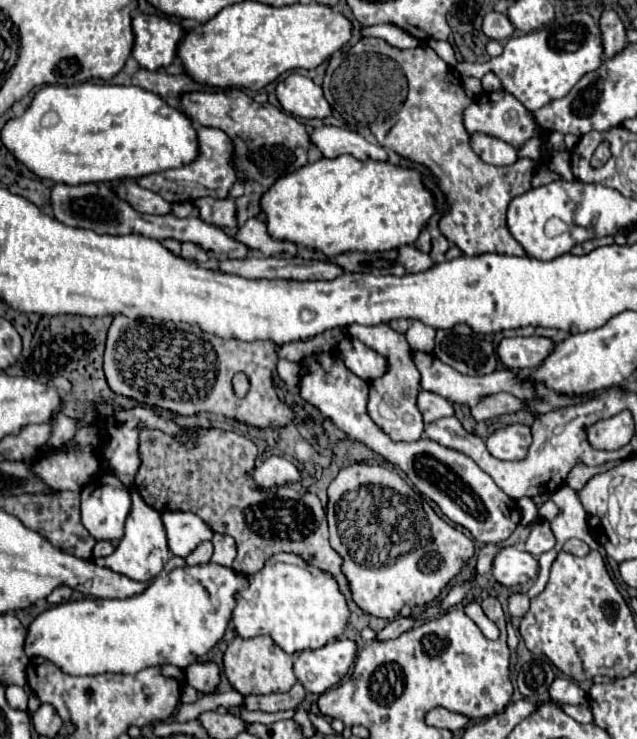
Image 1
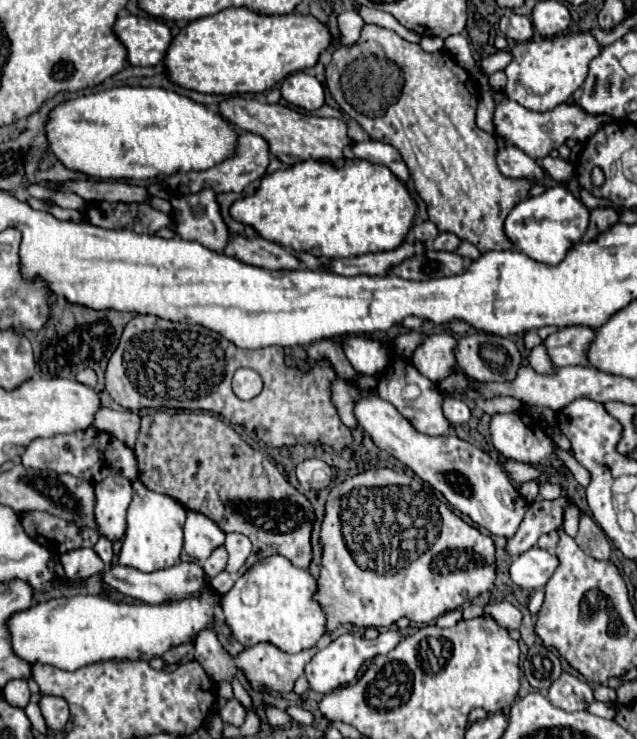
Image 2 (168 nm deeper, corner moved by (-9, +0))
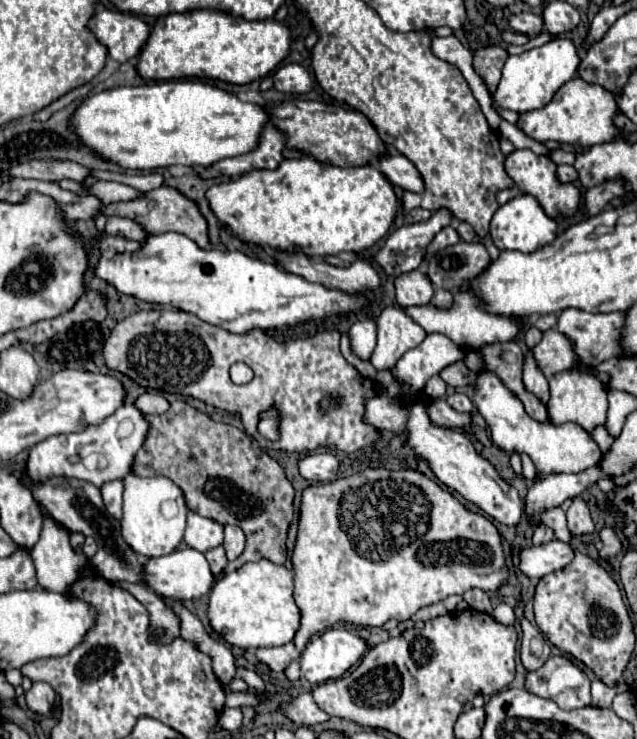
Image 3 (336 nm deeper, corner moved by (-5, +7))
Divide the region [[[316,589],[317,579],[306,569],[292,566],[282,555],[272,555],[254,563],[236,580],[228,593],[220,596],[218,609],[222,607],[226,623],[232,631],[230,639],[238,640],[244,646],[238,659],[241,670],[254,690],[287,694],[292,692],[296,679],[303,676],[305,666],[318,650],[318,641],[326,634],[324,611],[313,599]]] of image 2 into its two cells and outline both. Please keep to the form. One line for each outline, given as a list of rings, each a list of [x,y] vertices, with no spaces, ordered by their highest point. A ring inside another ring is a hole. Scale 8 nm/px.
[[[272,555],[254,563],[252,567],[236,580],[236,584],[220,596],[218,609],[222,607],[226,623],[232,631],[230,639],[238,640],[244,648],[250,648],[258,643],[267,643],[278,647],[286,653],[299,653],[305,649],[317,646],[325,632],[325,615],[313,596],[317,589],[317,579],[312,577],[306,569],[292,566],[282,555]]]
[[[258,643],[253,647],[244,648],[238,659],[240,659],[241,670],[254,690],[277,691],[283,695],[290,693],[290,691],[292,692],[296,679],[303,676],[305,666],[312,660],[317,650],[318,647],[314,646],[310,649],[299,651],[299,653],[291,654],[267,643]]]

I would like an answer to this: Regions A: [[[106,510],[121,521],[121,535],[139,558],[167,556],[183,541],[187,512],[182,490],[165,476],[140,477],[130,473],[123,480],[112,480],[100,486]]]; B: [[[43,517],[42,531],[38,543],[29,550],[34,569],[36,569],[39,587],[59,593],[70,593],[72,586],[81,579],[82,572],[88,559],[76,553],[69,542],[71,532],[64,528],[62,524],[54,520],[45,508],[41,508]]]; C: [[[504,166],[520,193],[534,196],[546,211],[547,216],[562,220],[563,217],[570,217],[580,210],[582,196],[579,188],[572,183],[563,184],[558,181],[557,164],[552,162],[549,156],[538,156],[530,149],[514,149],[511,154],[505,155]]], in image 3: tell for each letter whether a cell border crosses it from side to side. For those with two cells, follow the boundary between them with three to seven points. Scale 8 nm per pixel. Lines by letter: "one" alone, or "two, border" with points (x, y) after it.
A: two, border (123, 480), (122, 500), (121, 520)
B: one
C: one

